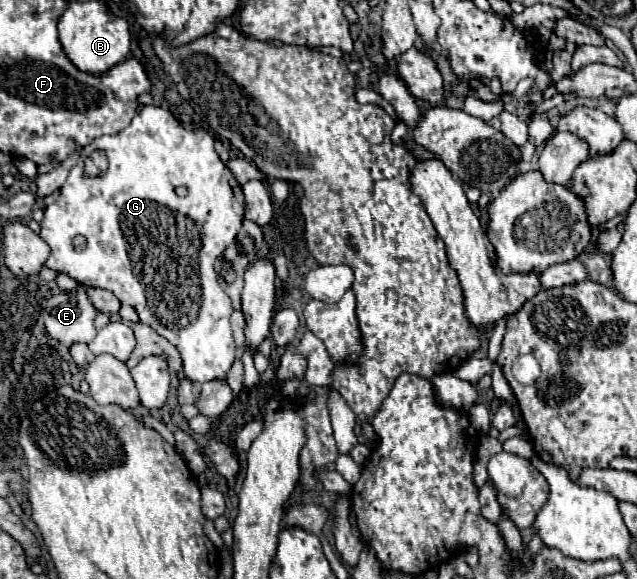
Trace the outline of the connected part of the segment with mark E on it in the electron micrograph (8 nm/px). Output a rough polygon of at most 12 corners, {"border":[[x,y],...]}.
{"border":[[86,292],[46,302],[44,326],[70,346],[90,342],[96,310]]}

